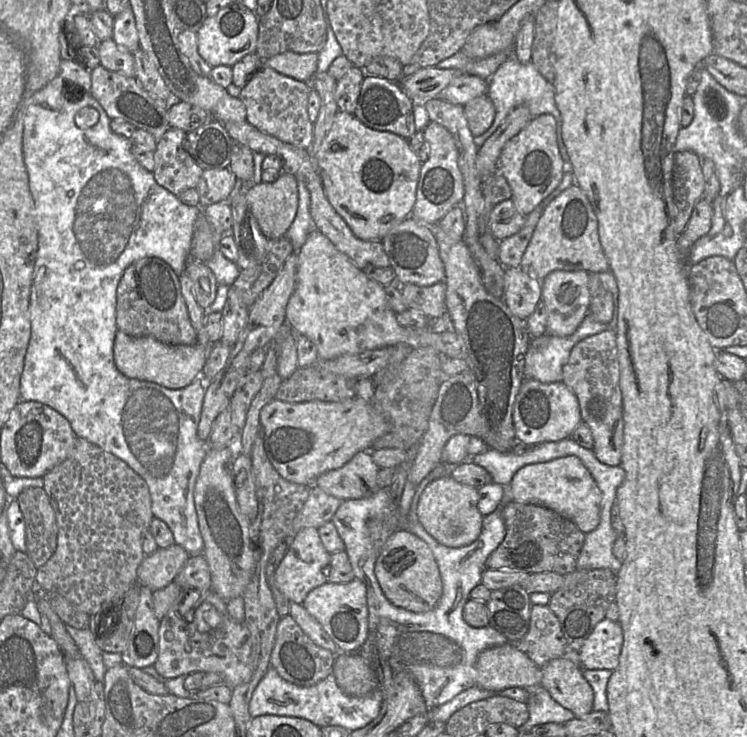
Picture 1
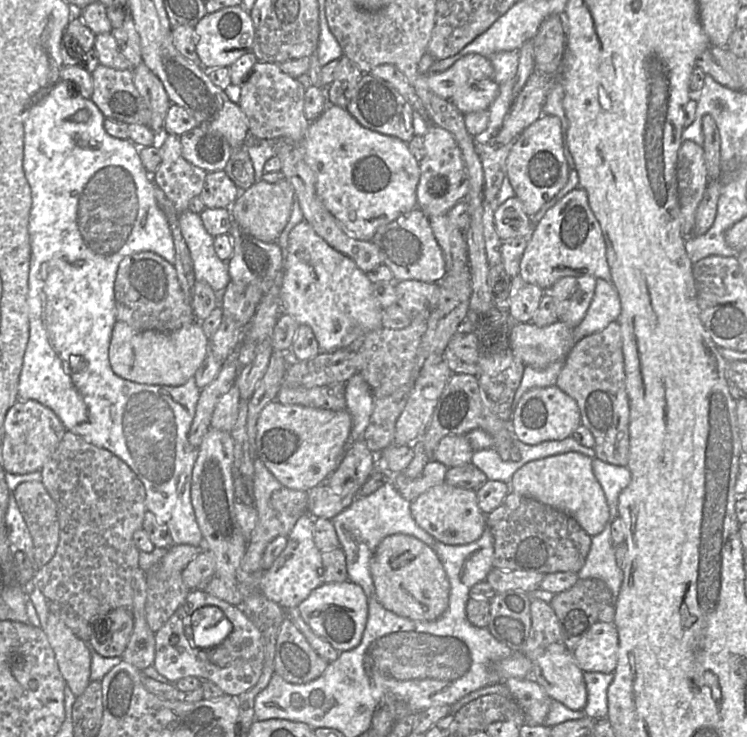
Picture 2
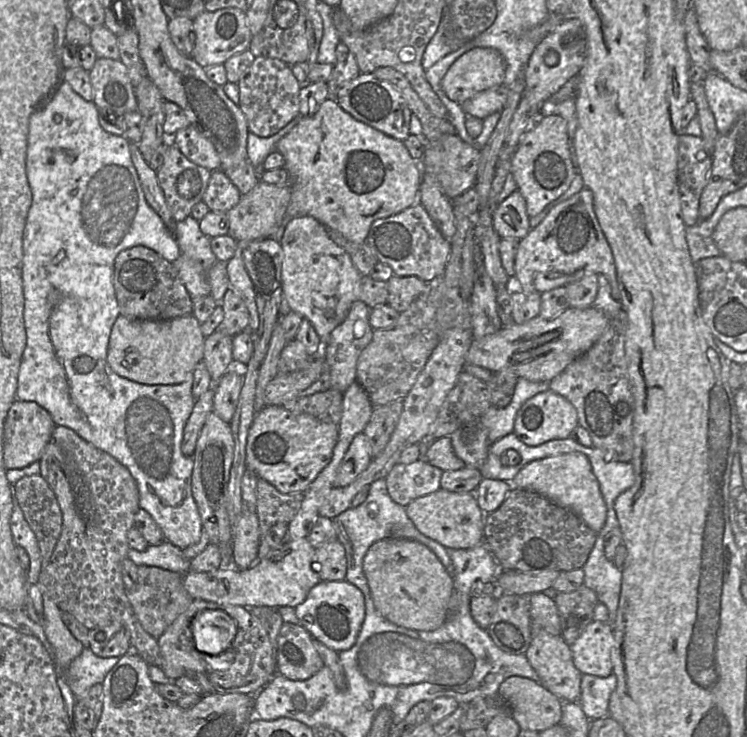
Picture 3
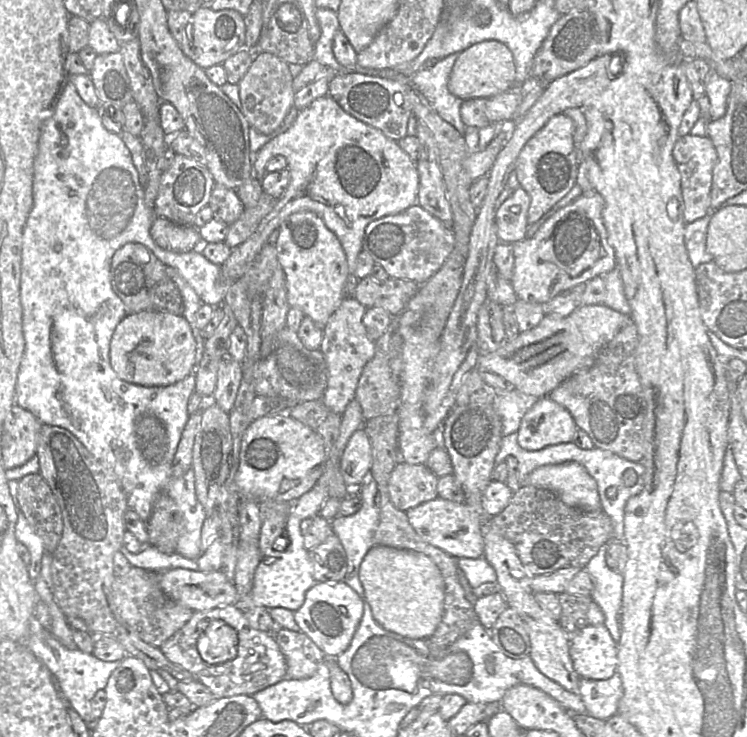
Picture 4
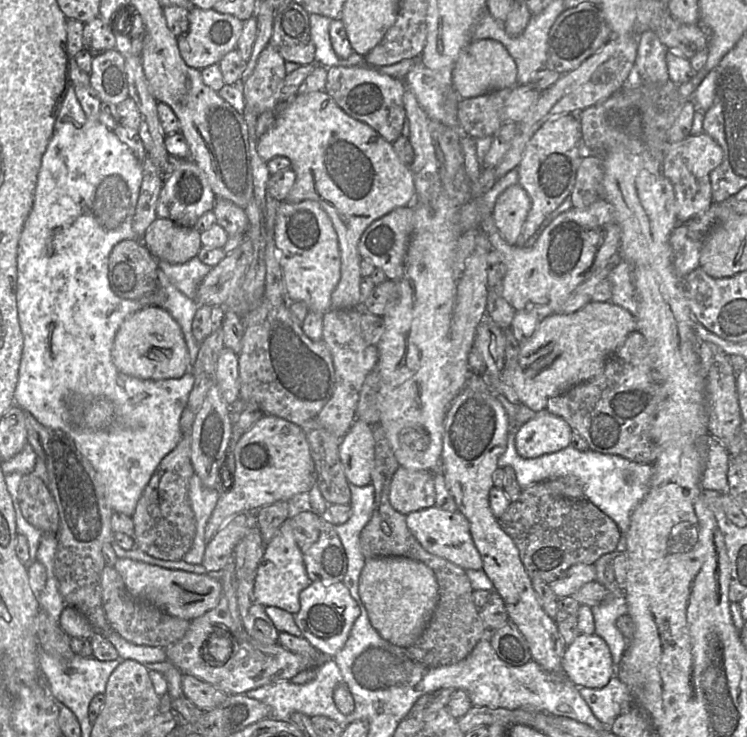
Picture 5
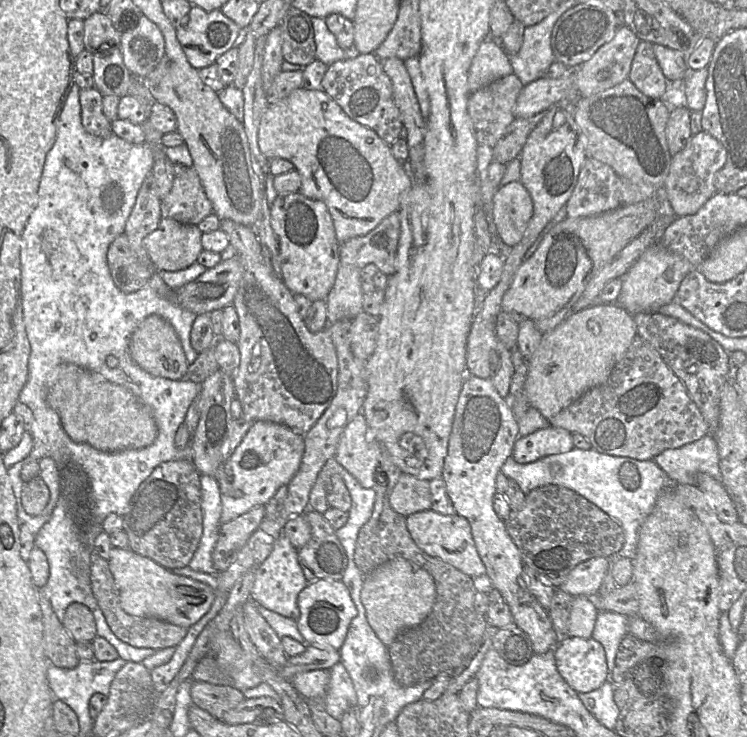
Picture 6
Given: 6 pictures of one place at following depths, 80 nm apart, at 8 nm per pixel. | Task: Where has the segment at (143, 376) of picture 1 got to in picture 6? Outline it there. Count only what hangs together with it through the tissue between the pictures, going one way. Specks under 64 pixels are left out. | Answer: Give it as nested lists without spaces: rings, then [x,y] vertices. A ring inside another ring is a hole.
[[[149,315],[133,332],[130,339],[132,360],[147,373],[178,381],[186,377],[189,364],[180,339],[172,325],[159,315]]]

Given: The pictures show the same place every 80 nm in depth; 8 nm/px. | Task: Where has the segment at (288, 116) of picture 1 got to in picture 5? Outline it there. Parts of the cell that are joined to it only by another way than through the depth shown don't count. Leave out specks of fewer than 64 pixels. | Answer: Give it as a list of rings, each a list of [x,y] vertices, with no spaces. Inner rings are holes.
[[[268,44],[259,55],[252,74],[242,79],[244,107],[256,115],[274,110],[286,75],[285,60]]]

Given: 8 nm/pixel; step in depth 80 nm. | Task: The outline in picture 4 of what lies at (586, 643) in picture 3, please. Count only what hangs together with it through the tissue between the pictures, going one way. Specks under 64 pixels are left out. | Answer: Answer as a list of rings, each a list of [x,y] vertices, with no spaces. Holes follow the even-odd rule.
[[[604,625],[585,627],[570,642],[569,655],[580,678],[607,680],[617,671],[617,643]]]

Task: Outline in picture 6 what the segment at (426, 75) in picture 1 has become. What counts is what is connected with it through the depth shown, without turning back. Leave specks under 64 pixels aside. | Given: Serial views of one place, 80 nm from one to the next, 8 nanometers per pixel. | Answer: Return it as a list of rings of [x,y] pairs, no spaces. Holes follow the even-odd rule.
[[[493,38],[479,46],[468,71],[468,89],[473,93],[513,73],[508,54]]]

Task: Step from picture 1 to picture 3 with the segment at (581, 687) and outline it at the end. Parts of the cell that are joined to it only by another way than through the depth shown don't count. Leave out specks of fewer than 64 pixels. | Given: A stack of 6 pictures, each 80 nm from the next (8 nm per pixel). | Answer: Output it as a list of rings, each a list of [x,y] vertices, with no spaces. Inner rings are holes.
[[[531,624],[531,642],[526,658],[539,676],[539,683],[563,702],[578,703],[581,695],[582,673],[573,663],[570,646],[561,635],[551,635]]]

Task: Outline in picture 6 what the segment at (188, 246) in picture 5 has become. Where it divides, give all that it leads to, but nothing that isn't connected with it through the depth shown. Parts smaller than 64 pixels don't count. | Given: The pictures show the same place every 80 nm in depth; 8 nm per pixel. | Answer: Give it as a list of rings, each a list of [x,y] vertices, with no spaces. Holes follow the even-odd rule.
[[[162,217],[158,228],[143,239],[143,247],[153,267],[158,271],[180,271],[197,261],[203,250],[202,234],[197,225],[182,224]]]

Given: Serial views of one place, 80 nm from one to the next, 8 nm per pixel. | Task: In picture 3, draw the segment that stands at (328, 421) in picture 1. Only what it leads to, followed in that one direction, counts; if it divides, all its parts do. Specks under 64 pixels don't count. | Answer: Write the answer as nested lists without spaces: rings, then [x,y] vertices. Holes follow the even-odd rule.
[[[265,406],[249,428],[246,469],[254,472],[283,494],[304,493],[329,464],[338,440],[338,425],[281,406]]]

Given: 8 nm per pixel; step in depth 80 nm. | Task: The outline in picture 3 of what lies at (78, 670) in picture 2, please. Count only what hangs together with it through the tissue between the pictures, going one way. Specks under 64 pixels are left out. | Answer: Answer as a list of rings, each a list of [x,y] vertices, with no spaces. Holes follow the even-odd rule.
[[[42,592],[42,597],[44,632],[51,644],[54,662],[62,674],[69,664],[81,654],[84,647],[66,627],[61,617],[62,611],[50,596]]]

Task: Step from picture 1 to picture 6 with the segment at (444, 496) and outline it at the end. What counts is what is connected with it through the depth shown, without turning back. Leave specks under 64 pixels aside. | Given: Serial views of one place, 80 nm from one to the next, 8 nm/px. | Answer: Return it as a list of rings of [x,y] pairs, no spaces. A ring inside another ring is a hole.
[[[430,509],[408,516],[406,524],[414,542],[428,555],[451,564],[471,578],[486,574],[486,568],[472,537],[470,524],[465,518],[457,514],[442,515]]]

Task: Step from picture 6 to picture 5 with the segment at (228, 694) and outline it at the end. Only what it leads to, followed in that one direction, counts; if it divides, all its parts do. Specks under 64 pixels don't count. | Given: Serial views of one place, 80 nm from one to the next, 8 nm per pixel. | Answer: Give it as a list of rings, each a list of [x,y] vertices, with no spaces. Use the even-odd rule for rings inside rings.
[[[182,675],[182,690],[184,696],[203,712],[218,707],[229,696],[211,684],[190,675]]]

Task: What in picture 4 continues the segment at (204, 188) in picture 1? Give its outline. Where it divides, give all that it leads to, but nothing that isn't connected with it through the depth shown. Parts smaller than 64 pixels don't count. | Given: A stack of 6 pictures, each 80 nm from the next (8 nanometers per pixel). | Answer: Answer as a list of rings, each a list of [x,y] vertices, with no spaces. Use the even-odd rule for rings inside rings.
[[[215,183],[208,206],[213,212],[213,218],[231,225],[242,215],[245,206],[236,191]]]

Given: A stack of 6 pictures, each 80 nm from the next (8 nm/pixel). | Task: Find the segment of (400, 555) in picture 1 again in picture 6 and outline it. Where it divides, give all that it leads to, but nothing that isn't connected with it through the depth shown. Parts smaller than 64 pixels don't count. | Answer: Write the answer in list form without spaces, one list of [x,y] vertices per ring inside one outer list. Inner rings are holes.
[[[404,558],[390,560],[376,568],[364,578],[361,590],[366,619],[386,647],[389,647],[401,632],[425,620],[433,607],[435,596],[432,576],[424,568]]]

